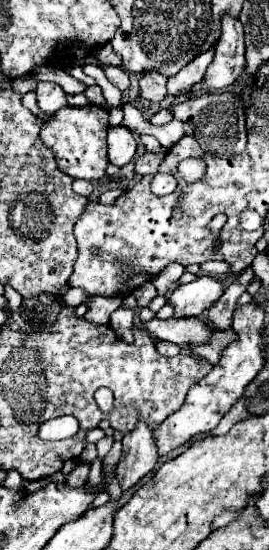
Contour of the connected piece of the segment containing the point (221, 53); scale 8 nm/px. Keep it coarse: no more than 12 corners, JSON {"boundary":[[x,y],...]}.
{"boundary":[[223,17],[205,85],[225,89],[245,69],[243,25]]}

